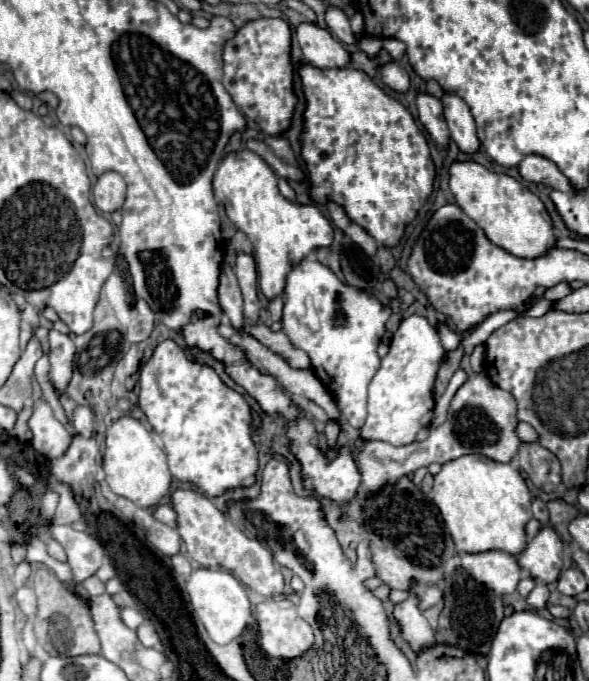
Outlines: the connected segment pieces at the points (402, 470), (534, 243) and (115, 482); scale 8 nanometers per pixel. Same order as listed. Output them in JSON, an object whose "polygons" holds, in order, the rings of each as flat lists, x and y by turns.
{"polygons":[[[474,374,452,398,446,422,438,428,430,428,430,436,424,442,412,442,398,448,378,440,356,440,356,462,364,488,368,494,378,492,380,484,388,484,388,480,398,480,400,476,406,476,432,462,446,464,464,454,482,454,496,462,512,462,516,448,520,446,520,438,514,432,516,422,516,404,512,404,512,396,496,388,496,384,492,384,486,374]],[[472,160,452,162,448,174,448,184,456,204,484,230,490,242,520,258,536,258,542,256,548,248,554,248,556,236,552,234,552,222,544,204,516,178,490,172]],[[122,416,120,420,112,422,106,430,106,450,104,450,104,474,108,486,136,506,150,508,156,506,170,490,172,474,168,472,166,452,154,442,152,434,130,416]]]}

